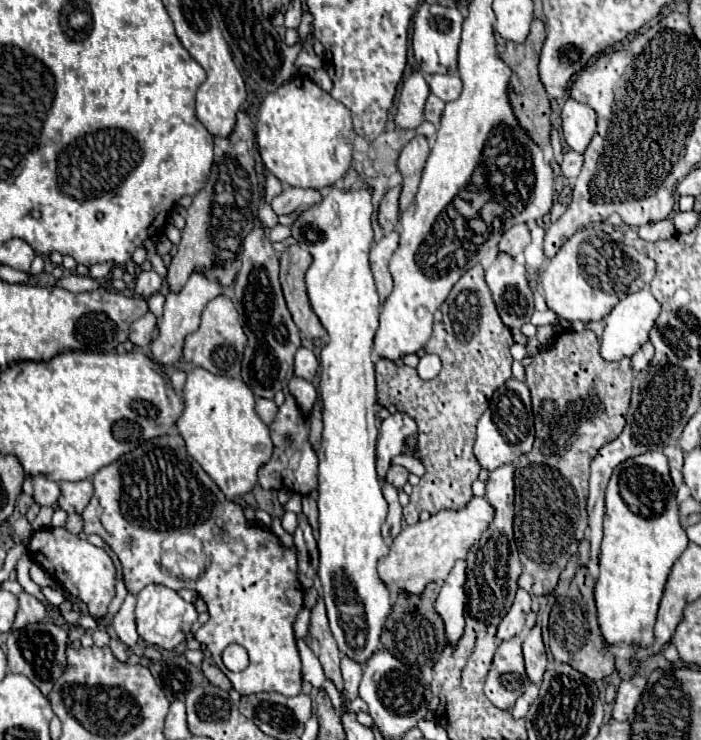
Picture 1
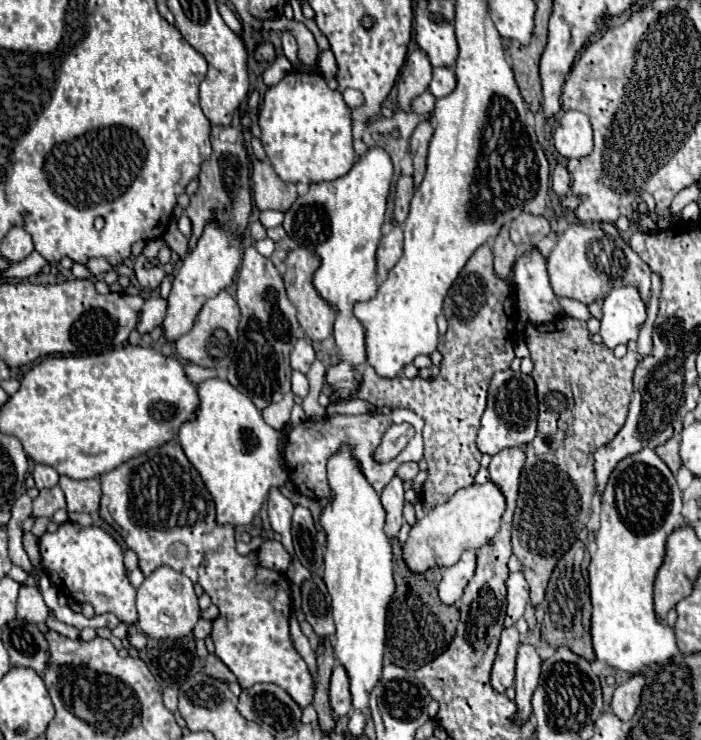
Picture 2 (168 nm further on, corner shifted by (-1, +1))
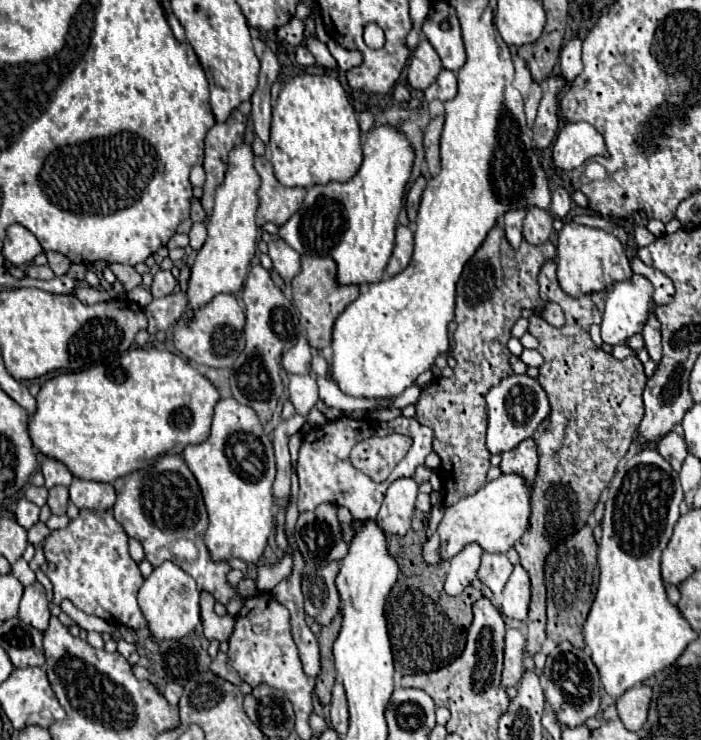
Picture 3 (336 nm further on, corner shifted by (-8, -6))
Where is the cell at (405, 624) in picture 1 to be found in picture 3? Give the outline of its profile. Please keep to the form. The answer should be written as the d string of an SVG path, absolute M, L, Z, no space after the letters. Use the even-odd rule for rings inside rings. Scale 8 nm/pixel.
M415 510L413 526L405 536L391 536L389 552L399 562L401 574L387 600L387 626L395 658L395 670L401 674L433 672L451 664L465 648L465 636L473 620L471 606L481 596L475 588L467 588L459 596L447 596L443 590L447 564L429 566L423 562L421 546L427 540L423 526L423 512Z

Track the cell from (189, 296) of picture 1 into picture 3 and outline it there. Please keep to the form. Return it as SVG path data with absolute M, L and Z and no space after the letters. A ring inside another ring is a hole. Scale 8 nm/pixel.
M241 144L239 148L233 148L229 154L229 170L225 174L225 182L217 188L213 214L207 222L207 240L203 248L197 252L195 262L191 266L191 278L187 286L189 314L203 308L203 304L213 300L217 294L223 292L235 294L243 288L251 258L255 256L257 250L257 224L255 224L255 212L259 204L257 188L259 188L259 176L253 168L253 152L247 144Z

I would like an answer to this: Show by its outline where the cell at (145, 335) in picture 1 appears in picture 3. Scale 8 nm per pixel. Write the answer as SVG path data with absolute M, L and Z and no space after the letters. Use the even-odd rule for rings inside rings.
M175 292L169 296L163 296L159 300L153 300L149 306L143 308L149 320L147 332L157 334L159 330L167 330L185 314L187 310L187 296L183 292Z

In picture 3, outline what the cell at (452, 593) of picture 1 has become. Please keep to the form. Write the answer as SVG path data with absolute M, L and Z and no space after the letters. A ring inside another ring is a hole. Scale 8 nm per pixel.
M469 544L455 558L451 558L445 580L445 592L449 596L459 596L467 586L473 586L477 582L475 568L479 568L481 554L483 550L479 548L479 544Z

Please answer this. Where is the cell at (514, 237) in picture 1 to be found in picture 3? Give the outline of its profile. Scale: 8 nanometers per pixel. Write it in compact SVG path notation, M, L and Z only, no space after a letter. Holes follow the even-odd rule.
M531 208L523 222L523 238L533 244L545 244L553 234L553 216L541 208Z

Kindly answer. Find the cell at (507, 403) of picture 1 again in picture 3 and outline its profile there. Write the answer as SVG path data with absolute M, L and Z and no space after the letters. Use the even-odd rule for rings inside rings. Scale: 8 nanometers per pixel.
M527 374L507 376L497 386L493 386L485 398L487 398L487 414L489 414L487 450L491 454L503 454L507 450L513 450L517 444L531 438L537 432L537 428L543 424L543 420L551 414L547 392L535 378Z

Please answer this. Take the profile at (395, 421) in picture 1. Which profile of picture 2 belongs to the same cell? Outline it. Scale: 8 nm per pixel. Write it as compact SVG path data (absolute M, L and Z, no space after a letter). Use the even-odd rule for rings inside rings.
M366 413L366 415L334 415L334 417L325 417L319 421L313 422L308 419L305 423L300 423L288 437L286 437L286 445L284 445L284 459L286 459L286 467L288 473L292 477L292 483L296 487L296 491L300 495L306 497L316 497L316 499L328 499L332 489L328 485L328 477L326 477L326 463L328 459L340 451L340 447L350 445L352 447L352 457L358 461L362 475L368 479L368 483L374 487L376 493L382 493L384 485L396 475L396 469L400 467L400 463L406 461L420 461L422 459L422 427L424 421L414 413L414 429L416 435L410 439L410 443L404 447L404 451L388 461L388 463L376 463L372 461L372 449L376 449L376 441L380 441L380 435L384 433L386 425L390 425L390 419L382 413Z

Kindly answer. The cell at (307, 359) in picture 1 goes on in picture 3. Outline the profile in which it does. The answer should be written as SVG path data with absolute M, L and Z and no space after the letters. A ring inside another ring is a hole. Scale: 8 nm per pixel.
M301 336L299 342L283 354L283 368L289 374L309 374L311 372L311 348L309 342Z

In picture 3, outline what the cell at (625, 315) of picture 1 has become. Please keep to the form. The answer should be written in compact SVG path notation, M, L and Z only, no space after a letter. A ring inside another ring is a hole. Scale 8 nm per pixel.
M633 274L631 280L615 282L607 296L607 306L601 322L603 342L627 346L627 340L643 330L651 308L653 286L647 278Z

